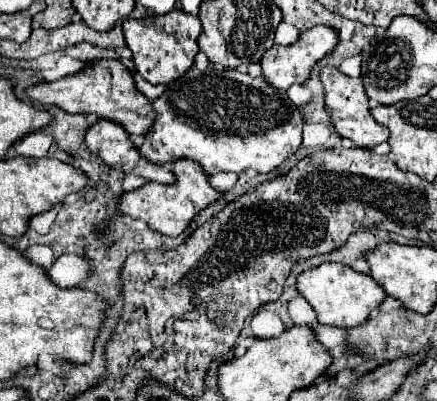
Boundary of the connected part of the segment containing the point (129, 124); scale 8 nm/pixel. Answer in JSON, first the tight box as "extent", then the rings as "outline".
{"extent":[27,60,155,136],"outline":[[[95,60],[71,76],[65,76],[55,82],[39,82],[29,86],[27,96],[41,102],[43,106],[57,106],[69,114],[97,114],[99,118],[117,122],[131,136],[143,136],[155,122],[155,112],[149,100],[137,92],[131,72],[119,60]]]}

